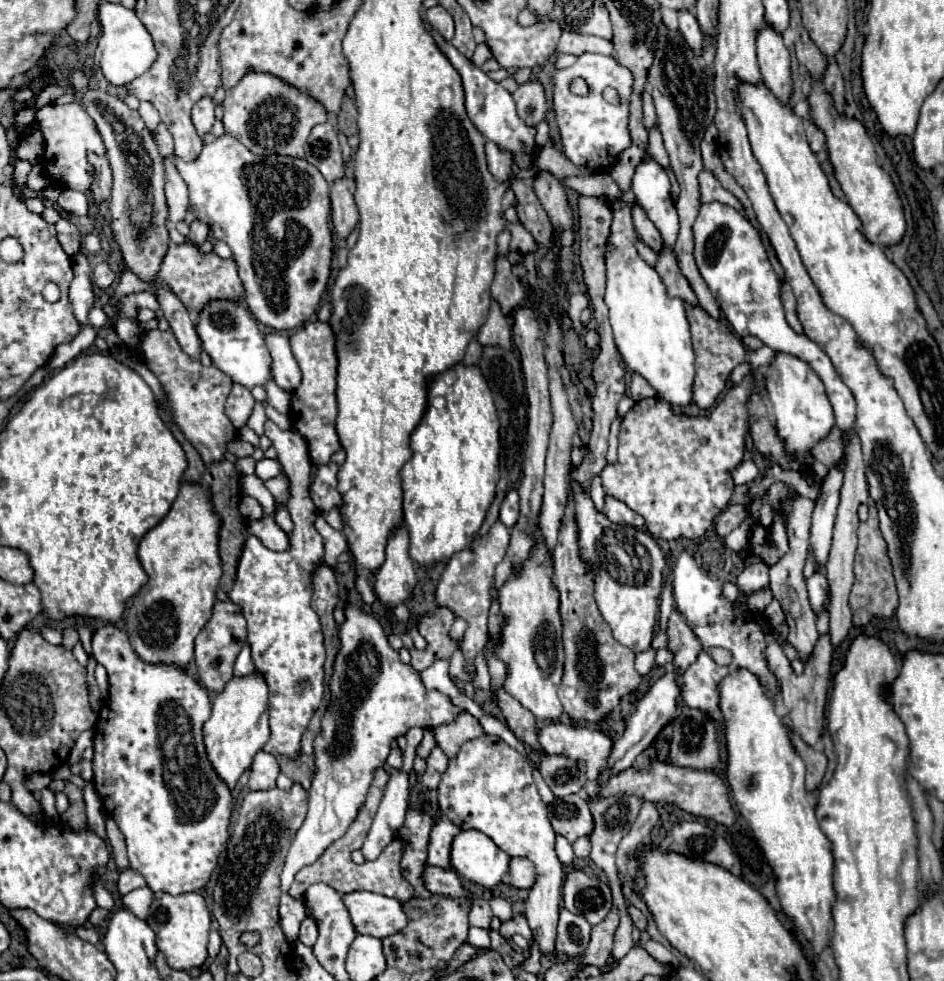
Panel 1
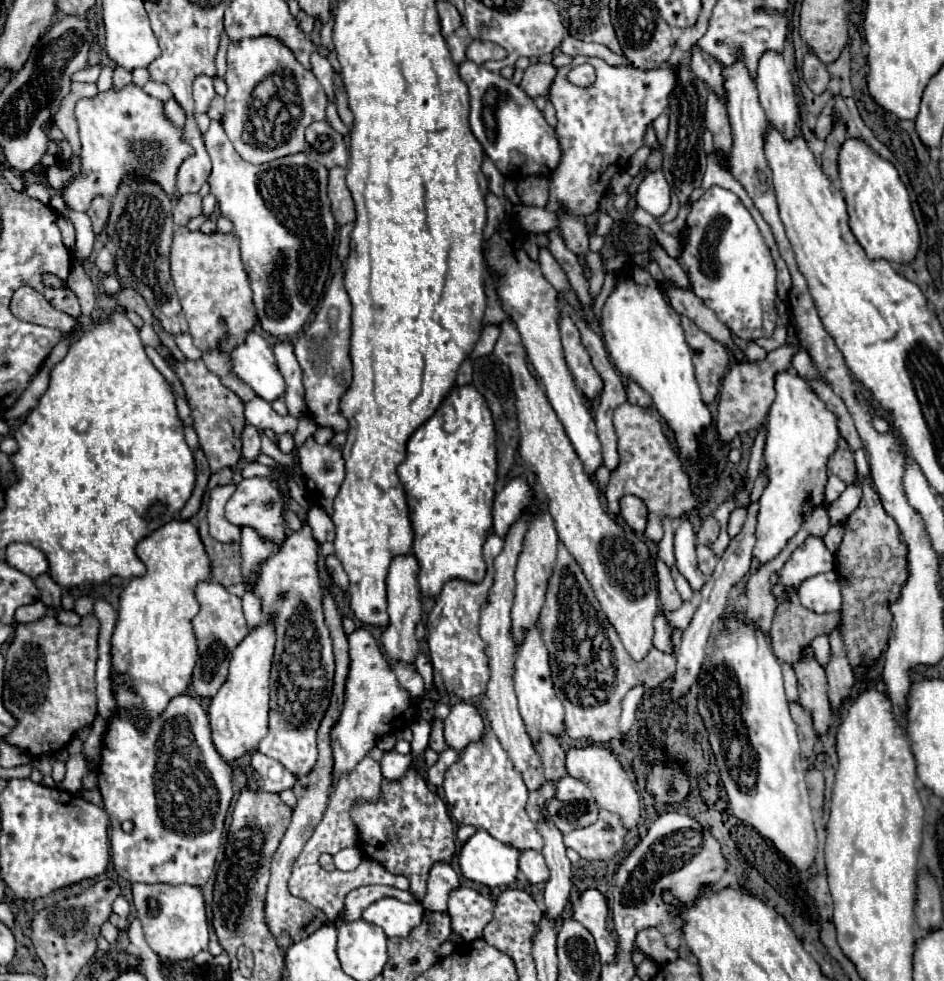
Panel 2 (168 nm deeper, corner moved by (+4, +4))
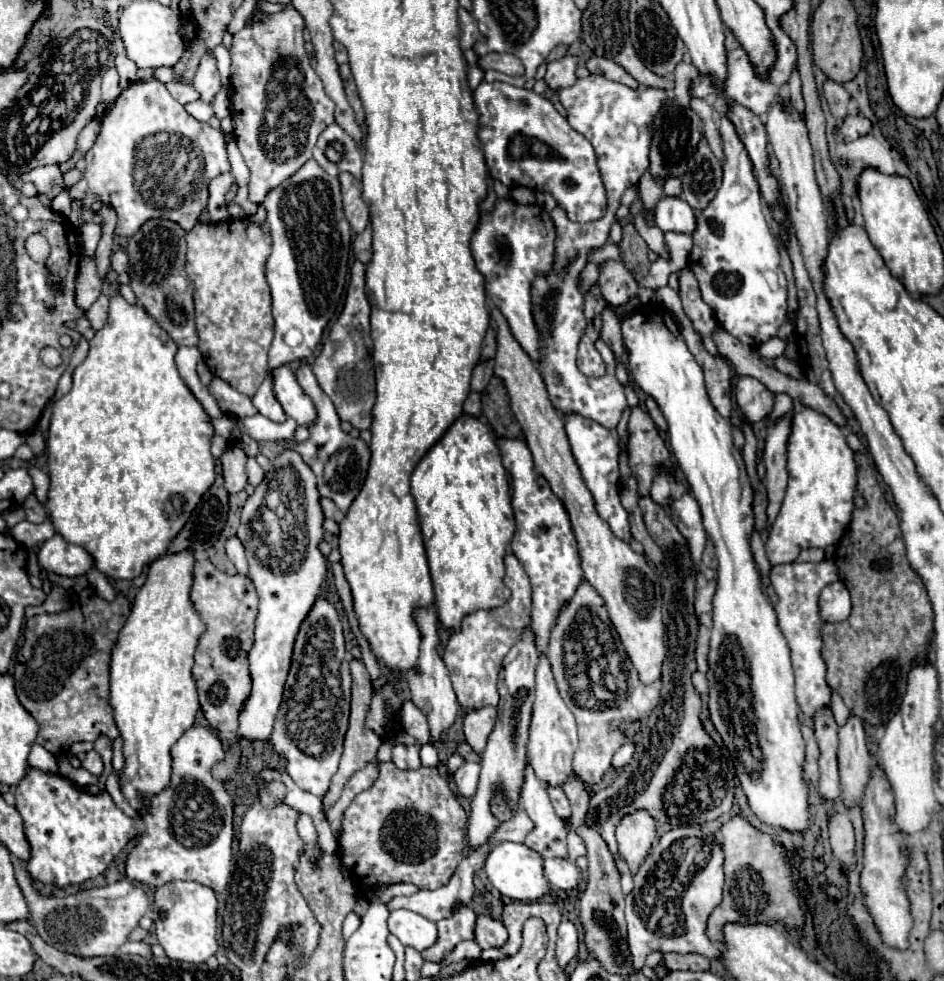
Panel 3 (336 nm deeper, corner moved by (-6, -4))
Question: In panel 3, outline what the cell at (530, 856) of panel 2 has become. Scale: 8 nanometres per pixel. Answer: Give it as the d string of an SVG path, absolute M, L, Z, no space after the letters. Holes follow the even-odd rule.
M568 858L544 860L544 874L552 886L562 888L562 890L576 888L580 884L580 878L582 878L576 864Z

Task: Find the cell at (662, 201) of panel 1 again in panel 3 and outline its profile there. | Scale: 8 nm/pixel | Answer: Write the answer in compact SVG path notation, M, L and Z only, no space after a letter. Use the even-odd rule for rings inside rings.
M662 198L654 210L656 226L662 232L682 232L694 234L696 216L694 210L682 198Z

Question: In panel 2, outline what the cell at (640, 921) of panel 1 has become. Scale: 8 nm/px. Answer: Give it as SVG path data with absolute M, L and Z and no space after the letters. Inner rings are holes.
M644 928L642 932L638 932L636 936L636 946L646 952L648 956L652 956L658 964L666 964L670 960L678 958L676 950L666 948L664 944L664 936L656 930L656 928Z

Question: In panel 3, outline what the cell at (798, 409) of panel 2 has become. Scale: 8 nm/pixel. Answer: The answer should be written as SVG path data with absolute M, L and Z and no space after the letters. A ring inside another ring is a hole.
M796 404L788 440L788 488L770 528L766 554L772 566L794 562L804 548L828 548L842 538L854 510L856 462L840 428L824 414Z

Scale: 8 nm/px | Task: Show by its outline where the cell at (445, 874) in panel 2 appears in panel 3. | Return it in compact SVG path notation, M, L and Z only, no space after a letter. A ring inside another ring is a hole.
M462 906L454 912L452 918L438 922L438 942L424 950L422 956L428 962L442 962L454 950L456 944L464 940L474 940L474 926L476 926L476 912L470 906Z

